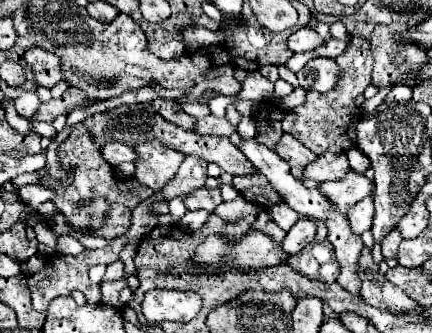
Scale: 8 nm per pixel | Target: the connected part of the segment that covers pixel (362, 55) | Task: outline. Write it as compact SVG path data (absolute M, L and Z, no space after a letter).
M351 36L347 50L337 56L335 60L341 70L341 84L333 92L319 94L319 92L307 92L305 102L291 112L287 112L283 120L283 132L293 134L301 144L305 144L311 152L323 154L323 152L345 152L353 146L357 146L355 140L355 124L361 118L359 108L355 106L355 98L365 92L365 88L371 84L371 72L373 72L373 56L371 56L371 44L363 36Z

